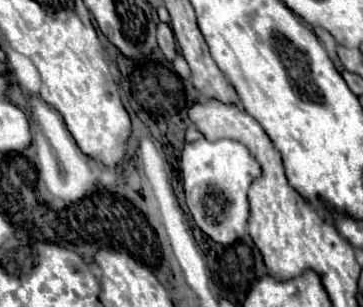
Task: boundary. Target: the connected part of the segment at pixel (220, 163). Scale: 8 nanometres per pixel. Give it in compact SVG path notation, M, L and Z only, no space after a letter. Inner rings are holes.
M200 137L198 141L184 145L182 157L180 157L180 171L182 171L182 181L184 181L186 205L192 213L194 223L202 229L202 233L206 233L212 241L220 245L232 245L234 241L238 241L248 229L248 217L250 217L248 189L252 181L256 181L262 175L262 167L252 157L248 147L234 139L208 141L206 137ZM208 187L222 193L228 201L232 201L232 225L212 225L206 219L206 213L202 211L202 195L206 195Z

